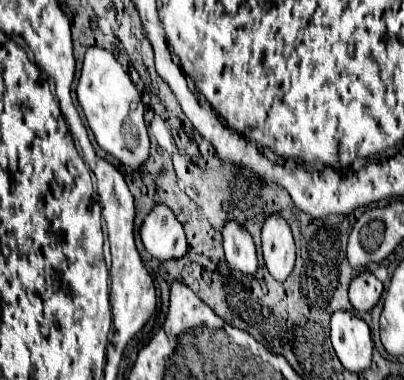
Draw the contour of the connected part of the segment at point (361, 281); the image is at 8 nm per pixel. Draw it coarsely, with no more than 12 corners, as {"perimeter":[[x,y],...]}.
{"perimeter":[[370,271],[350,283],[352,307],[370,313],[384,291]]}

